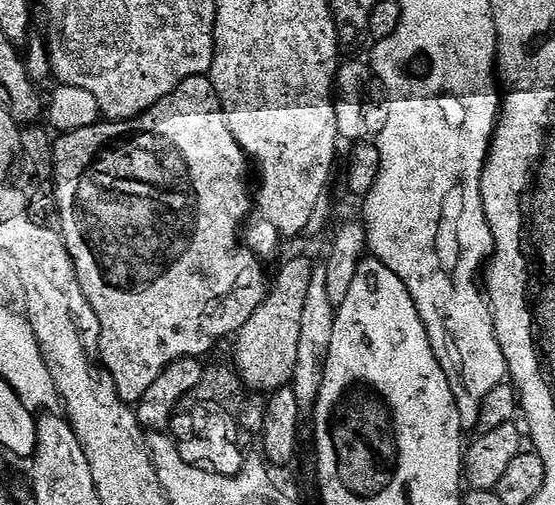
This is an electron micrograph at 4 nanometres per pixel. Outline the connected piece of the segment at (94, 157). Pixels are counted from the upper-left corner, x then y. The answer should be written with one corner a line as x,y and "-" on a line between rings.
207,77
187,78
173,94
167,94
156,106
152,106
146,113
140,114
137,118
125,118
123,120
100,120
95,125
84,127
81,130
61,133
55,139
55,165
54,165
54,202
60,205
60,226
64,237
64,246
68,251
71,269
76,269
76,278
80,281
80,290
84,293
86,301
92,305
92,310
96,313
96,318
100,321
100,354
104,357
103,365
109,374
112,375
116,392
120,399
129,404
137,404
146,396
150,386
158,380
158,376
162,376
168,366
174,364
180,358
200,358
208,354
223,338
231,339
246,324
246,320
250,320
250,316
254,316
254,312
258,308
258,304
262,304
266,293
266,282
264,286
264,270
261,259
252,253
242,241
242,227
245,225
246,219
253,212
254,198
250,193
248,195
248,166
250,167
250,159
244,153
238,140
234,140
234,132
230,132
230,124
224,115
224,109
220,107
220,97
216,94
216,89
212,87
211,81

